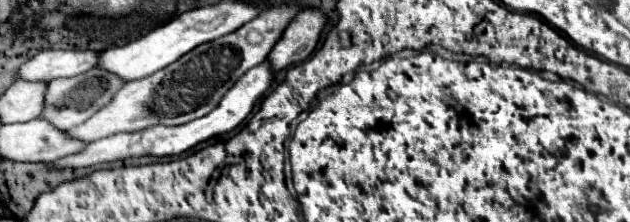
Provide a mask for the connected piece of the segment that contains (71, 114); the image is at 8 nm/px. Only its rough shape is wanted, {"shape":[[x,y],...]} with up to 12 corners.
{"shape":[[89,69],[47,85],[39,119],[71,129],[107,105],[123,81]]}

